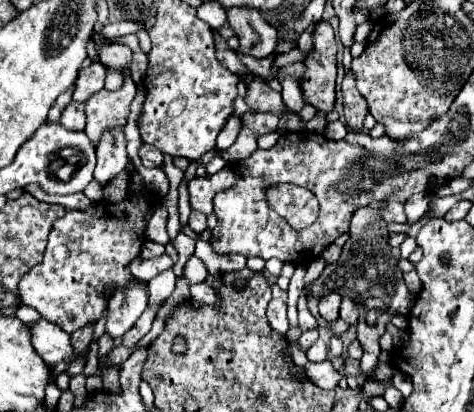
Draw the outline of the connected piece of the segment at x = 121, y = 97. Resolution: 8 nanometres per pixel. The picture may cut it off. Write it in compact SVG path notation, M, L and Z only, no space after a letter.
M125 76L121 90L117 92L99 90L85 102L85 112L87 112L85 130L87 130L87 136L93 140L93 144L99 142L99 136L103 130L125 126L133 96L135 96L135 84L131 76Z

